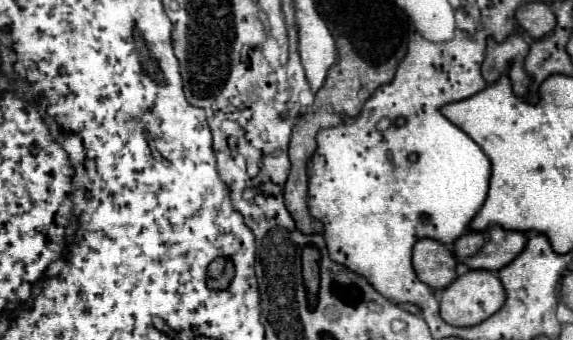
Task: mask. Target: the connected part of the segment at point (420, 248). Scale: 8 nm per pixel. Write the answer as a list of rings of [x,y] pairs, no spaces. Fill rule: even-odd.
[[[421,238],[413,248],[413,266],[419,280],[435,290],[447,288],[457,278],[457,260],[453,252],[439,240]]]

